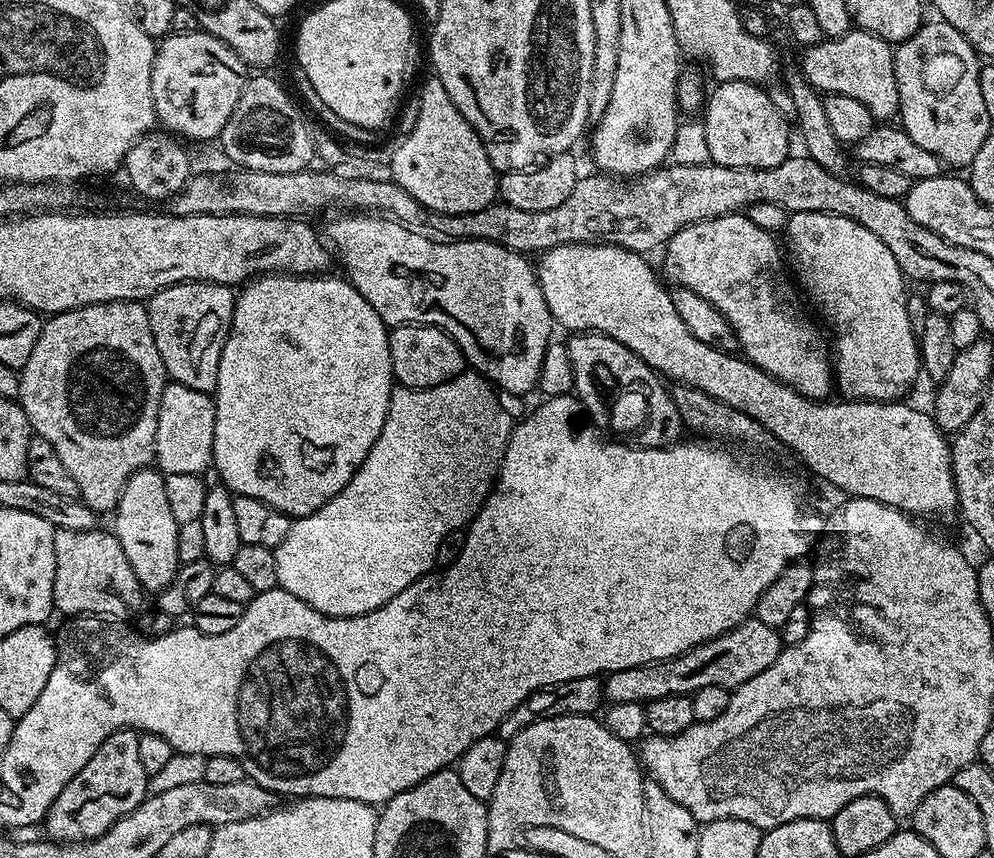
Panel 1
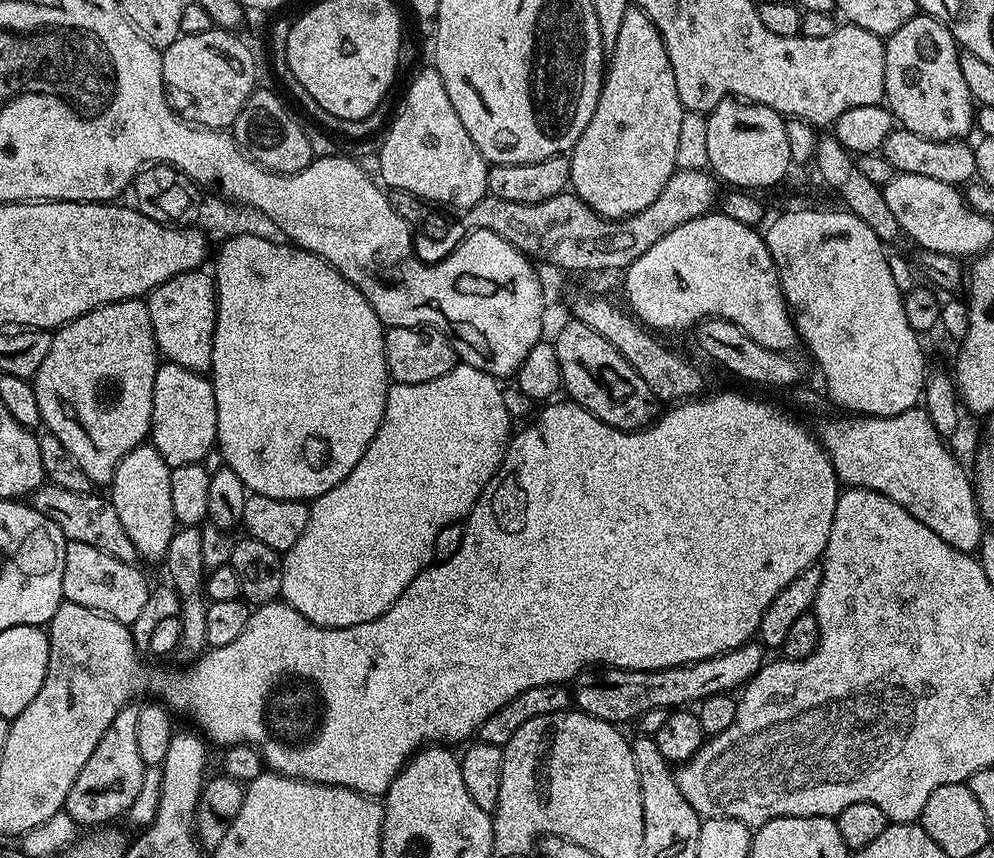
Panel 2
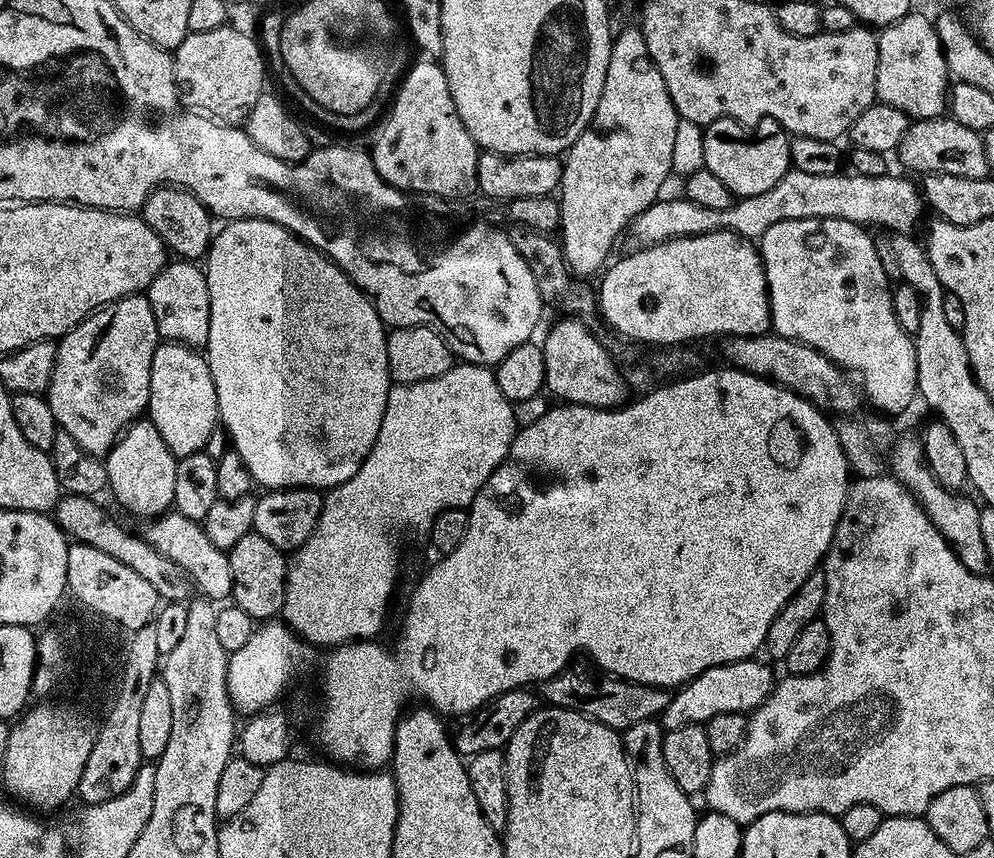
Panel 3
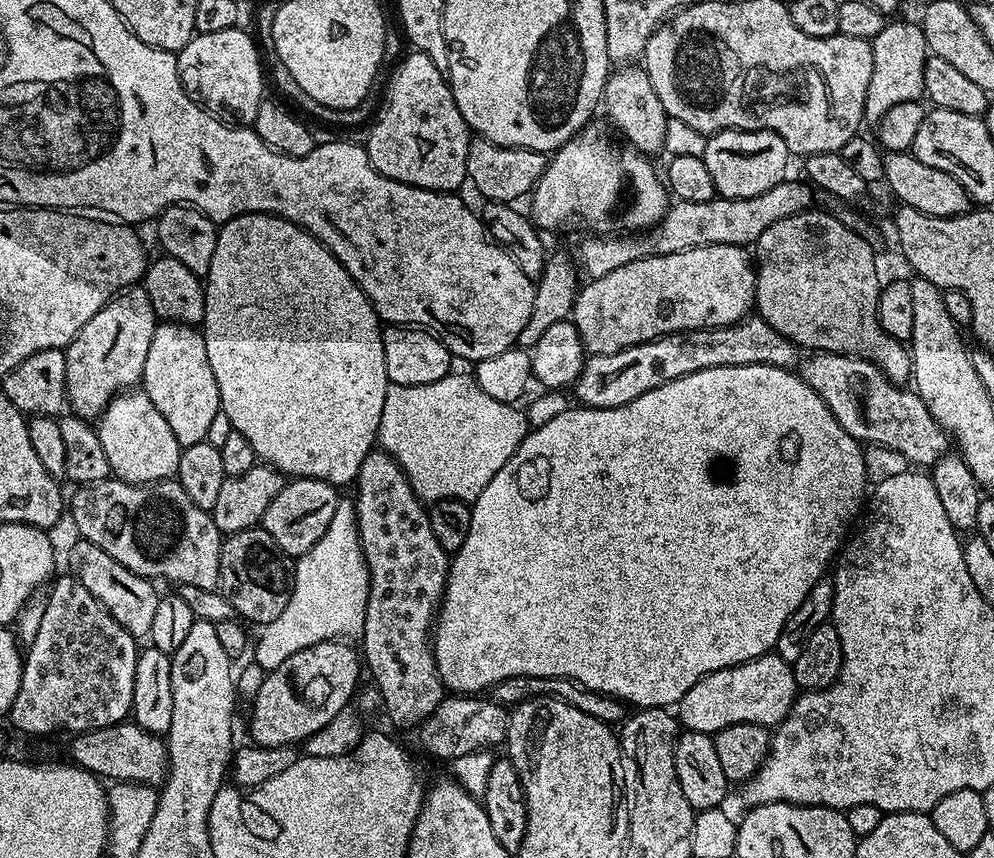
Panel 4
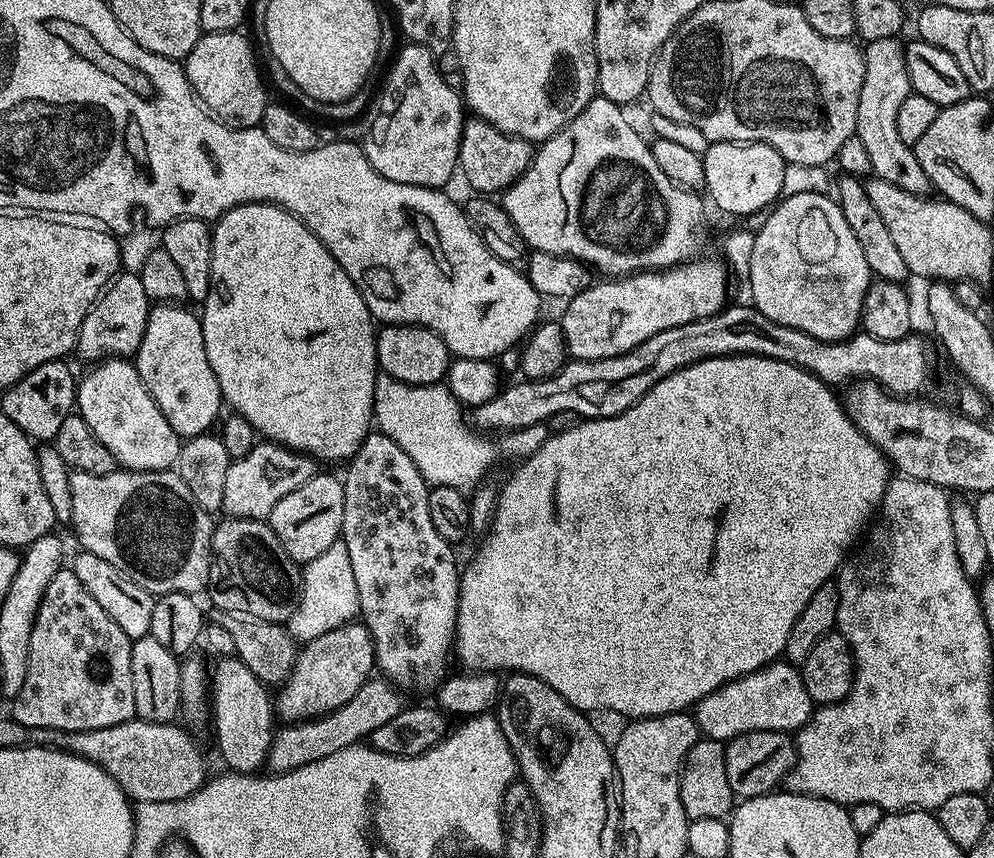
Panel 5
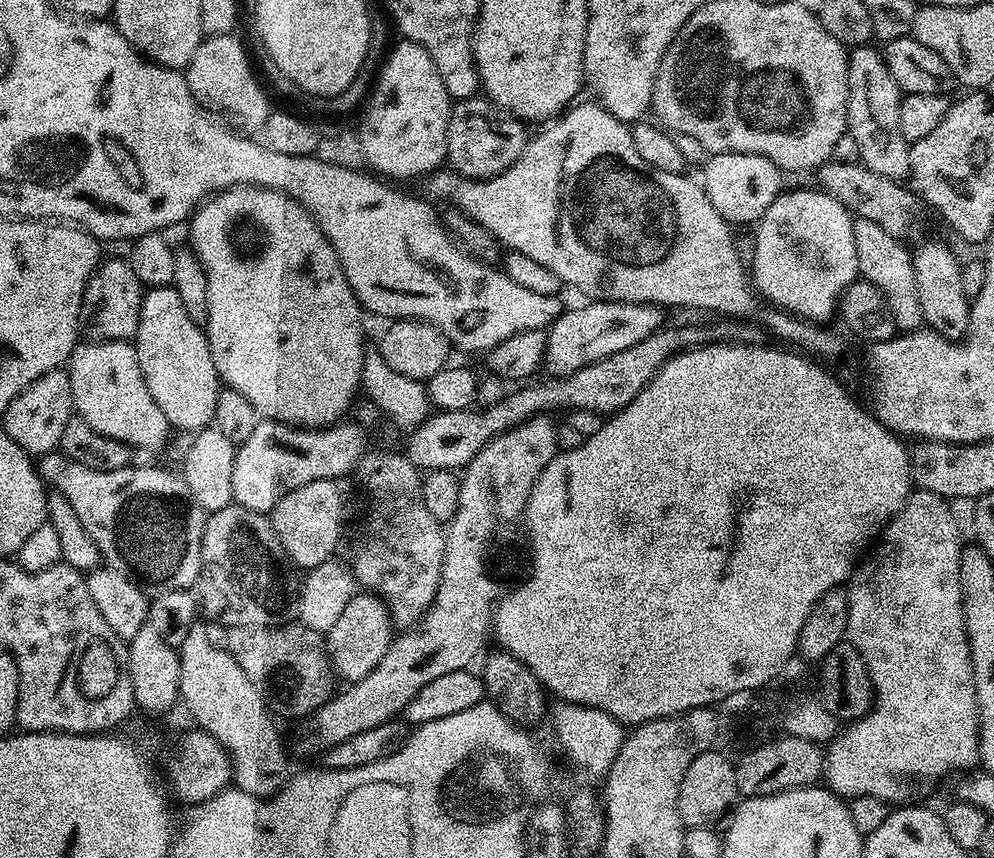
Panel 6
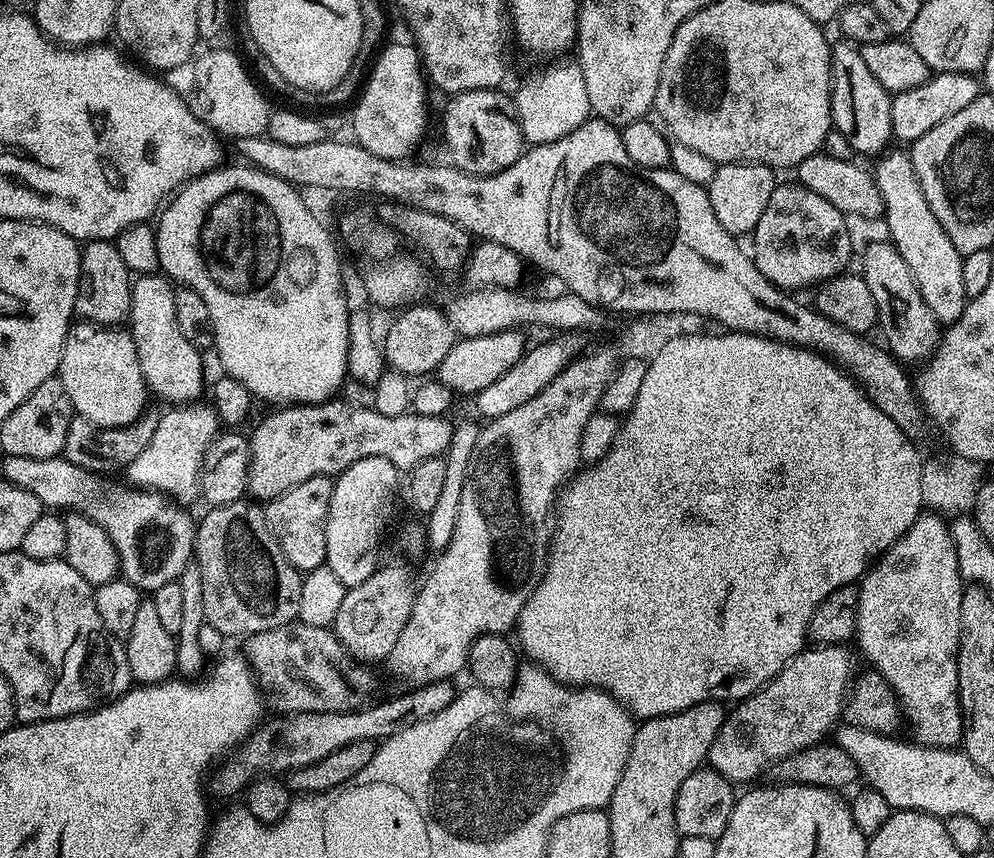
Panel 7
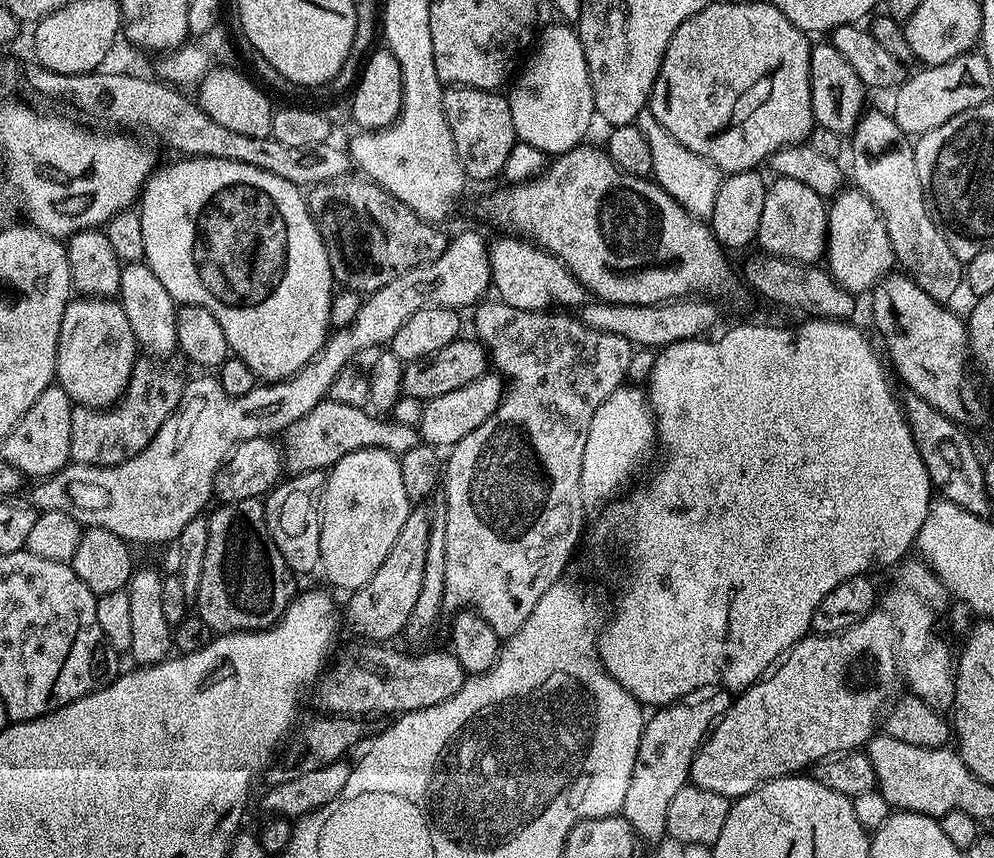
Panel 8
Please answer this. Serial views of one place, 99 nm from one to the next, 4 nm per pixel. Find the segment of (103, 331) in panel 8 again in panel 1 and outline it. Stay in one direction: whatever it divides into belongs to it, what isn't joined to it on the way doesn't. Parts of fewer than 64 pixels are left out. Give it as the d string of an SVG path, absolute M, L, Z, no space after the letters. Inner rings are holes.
M155 467L139 468L128 479L114 509L116 528L114 534L130 562L130 570L138 578L145 593L161 592L174 582L181 566L178 556L178 532L180 525L174 522L174 513L166 498L165 475Z

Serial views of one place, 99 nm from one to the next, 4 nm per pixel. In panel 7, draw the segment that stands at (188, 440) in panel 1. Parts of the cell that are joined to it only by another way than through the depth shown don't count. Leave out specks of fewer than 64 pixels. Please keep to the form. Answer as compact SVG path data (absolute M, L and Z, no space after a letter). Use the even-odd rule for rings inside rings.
M163 274L136 276L132 282L130 306L130 331L134 346L138 350L138 362L142 366L142 378L148 384L153 397L161 396L172 406L190 404L205 395L204 360L201 349L195 348L186 340L178 328L178 314L174 312L173 281Z

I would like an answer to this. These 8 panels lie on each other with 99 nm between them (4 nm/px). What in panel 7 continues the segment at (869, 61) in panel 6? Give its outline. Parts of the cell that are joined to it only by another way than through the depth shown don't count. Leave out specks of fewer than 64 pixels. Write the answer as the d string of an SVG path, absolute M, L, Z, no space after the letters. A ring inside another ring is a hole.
M851 42L832 44L832 126L850 142L853 153L876 158L893 143L890 106L893 93L887 92L866 66L859 47Z

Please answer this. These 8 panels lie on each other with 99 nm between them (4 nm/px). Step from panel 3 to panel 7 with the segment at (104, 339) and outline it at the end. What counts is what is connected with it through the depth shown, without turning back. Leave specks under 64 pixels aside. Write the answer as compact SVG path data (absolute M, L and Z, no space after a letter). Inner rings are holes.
M87 241L80 254L80 285L75 315L81 321L97 326L123 325L132 315L130 298L133 279L133 273L128 271L126 262L122 262L122 254L118 254L113 241Z

